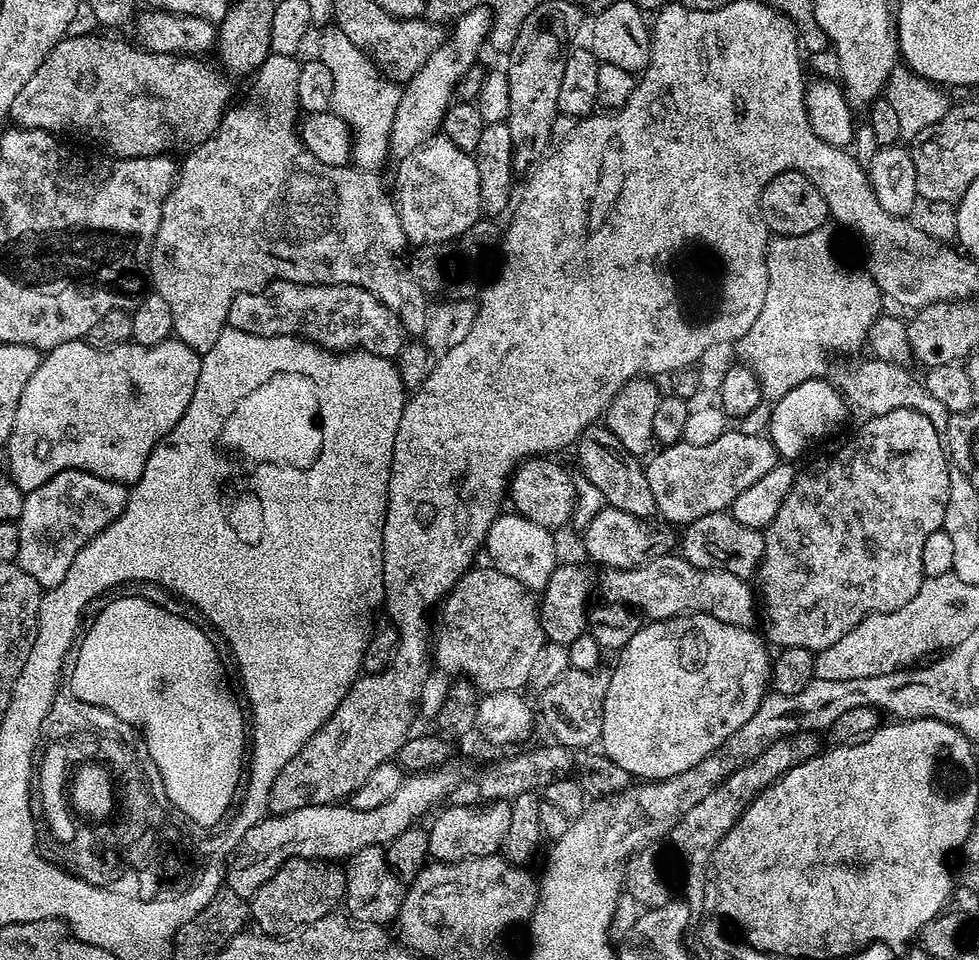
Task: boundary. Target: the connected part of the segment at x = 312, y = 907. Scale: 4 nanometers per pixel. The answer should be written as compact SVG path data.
M295 856L280 869L253 896L250 897L250 920L257 933L287 938L314 922L333 915L345 903L347 878L339 863L326 860L307 860Z

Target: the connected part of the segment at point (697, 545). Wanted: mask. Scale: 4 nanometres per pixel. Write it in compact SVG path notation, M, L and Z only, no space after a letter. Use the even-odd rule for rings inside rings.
M727 511L706 514L683 529L684 537L680 540L679 555L690 566L702 570L729 572L738 578L748 580L755 577L760 570L764 557L764 534L759 528L742 526Z

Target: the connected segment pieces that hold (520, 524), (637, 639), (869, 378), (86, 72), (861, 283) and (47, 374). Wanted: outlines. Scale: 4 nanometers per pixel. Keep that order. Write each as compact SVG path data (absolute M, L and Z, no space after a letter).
M519 514L512 516L497 515L489 526L488 536L484 539L484 548L490 559L491 567L497 568L502 574L510 574L514 582L522 582L533 594L543 593L544 587L550 582L554 570L558 566L556 560L556 540L551 531L538 526L534 521Z
M701 612L675 616L669 620L654 620L641 626L634 634L634 638L630 638L630 642L626 642L626 646L620 649L615 657L615 660L617 659L616 669L611 669L608 677L602 734L600 735L600 744L605 752L603 755L609 761L612 759L622 771L629 772L632 776L645 776L645 781L648 782L667 780L674 774L682 774L694 765L700 764L702 758L706 758L718 746L722 746L722 742L726 742L726 738L733 736L742 726L746 726L746 722L750 722L754 710L758 710L758 706L764 701L764 697L769 691L770 648L763 635L755 636L754 633L752 628L739 628L733 624L723 624L718 622L718 618L710 618Z
M867 359L862 361L857 368L850 369L841 378L840 384L838 383L839 391L851 407L853 404L858 411L864 412L865 417L881 416L890 414L890 410L909 408L918 414L926 414L926 418L930 418L930 422L934 422L938 426L947 425L950 413L946 410L946 406L942 406L942 402L938 402L938 398L931 396L924 389L923 383L917 377L915 380L907 372L909 370L907 367L889 364L886 360Z
M69 34L55 44L42 66L34 70L30 82L18 90L18 98L14 98L10 113L13 125L41 128L53 134L69 132L105 148L109 152L107 155L115 159L176 154L179 148L191 150L215 134L230 101L227 82L215 76L216 72L211 67L204 66L204 74L200 78L198 74L202 64L194 58L194 82L188 82L186 78L182 80L182 76L190 72L184 72L184 68L174 62L174 54L153 52L135 43L127 44L124 40L96 35Z
M821 230L801 236L782 236L767 245L766 302L762 302L762 310L758 318L754 318L754 326L750 326L750 330L746 330L746 334L742 334L742 338L734 344L735 359L756 375L765 401L780 400L790 394L794 386L823 377L828 368L828 352L856 352L860 347L863 349L873 322L882 315L880 287L867 271L844 265L836 257L832 240L826 233Z
M169 338L156 345L140 345L135 342L118 344L115 346L97 346L84 340L71 340L57 348L47 349L46 355L41 359L38 370L26 382L26 390L22 390L22 398L18 398L18 410L14 414L14 426L6 445L8 451L8 472L12 483L24 493L32 492L38 486L42 486L50 478L62 474L66 470L82 470L94 474L98 478L113 480L125 486L135 486L140 483L142 474L146 470L146 462L154 450L154 446L164 436L178 426L180 419L186 414L190 406L190 398L194 394L194 386L198 382L201 357L190 346L186 346L181 340Z

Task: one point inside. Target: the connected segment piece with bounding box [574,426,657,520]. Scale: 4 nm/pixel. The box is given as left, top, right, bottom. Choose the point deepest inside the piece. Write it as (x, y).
(620, 477)

